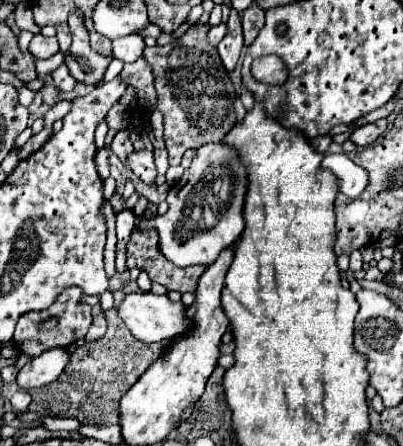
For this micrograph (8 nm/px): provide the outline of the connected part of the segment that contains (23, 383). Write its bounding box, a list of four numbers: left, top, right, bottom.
[16,348,70,390]

